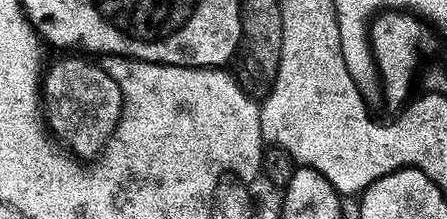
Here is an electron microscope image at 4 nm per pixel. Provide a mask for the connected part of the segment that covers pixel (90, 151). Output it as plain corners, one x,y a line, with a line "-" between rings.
64,57
61,63
56,63
47,68
42,79
42,107
46,112
46,123
51,134
73,156
90,161
99,156
112,140
112,135
120,123
120,117
124,112
124,94
118,89
118,83
104,72
103,66
96,67
84,57

